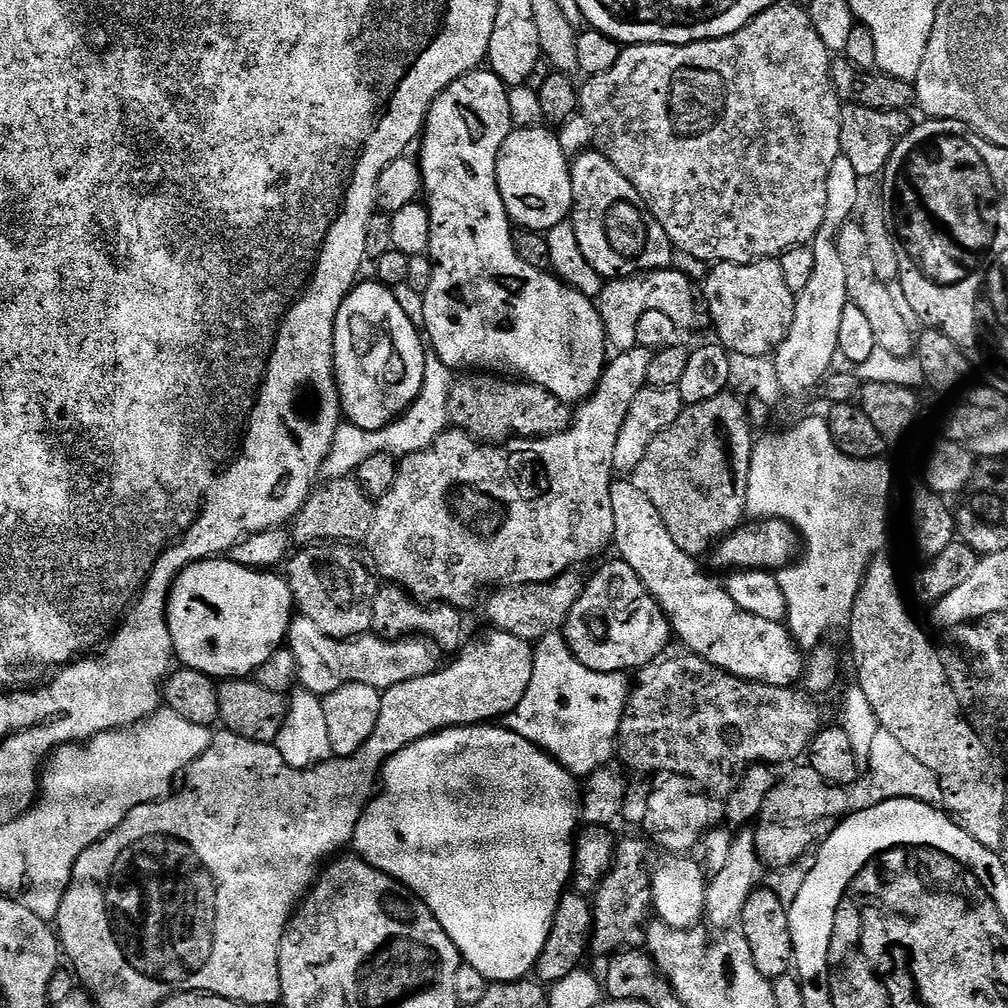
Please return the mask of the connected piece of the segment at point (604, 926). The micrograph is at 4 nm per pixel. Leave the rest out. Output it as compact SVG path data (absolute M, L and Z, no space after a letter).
M621 839L616 845L612 868L591 897L592 935L590 948L594 953L615 954L631 949L645 939L646 921L652 908L652 877L648 864L648 848L640 840Z

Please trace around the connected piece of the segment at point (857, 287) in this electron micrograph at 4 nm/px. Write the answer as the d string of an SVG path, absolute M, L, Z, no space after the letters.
M849 222L841 226L840 233L836 235L836 245L838 258L842 258L842 267L846 269L846 294L850 303L858 306L862 314L866 314L866 319L870 321L870 326L874 330L876 346L889 354L911 357L914 352L914 331L901 319L887 284L879 281L874 274L866 246L865 231L862 230L860 223Z

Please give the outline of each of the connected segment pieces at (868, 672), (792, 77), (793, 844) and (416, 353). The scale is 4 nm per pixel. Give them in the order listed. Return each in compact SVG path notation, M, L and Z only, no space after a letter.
M874 570L864 573L864 580L854 598L852 612L846 617L846 628L847 624L852 664L856 667L856 684L860 687L857 689L859 695L866 698L881 729L890 734L890 738L898 738L898 746L902 746L913 765L919 766L925 773L928 771L937 780L936 792L940 795L941 804L939 807L950 819L962 831L970 834L974 842L993 850L999 849L1000 843L1006 838L1006 819L1003 816L1002 788L1001 785L996 785L992 768L988 765L989 753L982 747L979 736L962 715L962 709L944 679L944 667L940 665L937 645L928 641L927 634L908 613L894 573Z
M777 2L762 14L758 14L755 20L750 21L746 26L742 26L742 30L738 30L732 36L723 36L717 40L710 40L699 44L629 44L626 50L621 51L620 60L614 62L614 70L606 70L604 76L589 76L586 83L588 85L585 88L583 85L579 89L579 111L588 117L590 130L594 134L595 147L602 150L606 159L628 179L630 186L634 186L638 190L641 204L652 213L652 217L655 220L659 220L662 230L666 230L666 234L670 238L670 242L674 245L677 253L692 252L694 259L708 260L707 262L751 262L754 260L770 260L779 257L781 252L785 252L791 248L811 245L812 238L818 234L825 214L826 178L828 177L830 166L834 166L838 155L840 117L838 115L838 97L834 86L830 83L830 53L826 50L826 46L820 44L818 30L812 28L812 20L808 17L803 3L784 4L784 2Z
M811 774L773 783L754 821L756 857L760 864L765 869L788 868L827 840L846 815L848 796L844 792L847 791L843 787L826 784Z
M360 282L353 287L338 310L334 326L334 372L340 391L340 407L347 423L362 430L384 428L403 414L418 398L426 370L426 344L417 321L415 324L408 317L393 289L379 282L371 283Z

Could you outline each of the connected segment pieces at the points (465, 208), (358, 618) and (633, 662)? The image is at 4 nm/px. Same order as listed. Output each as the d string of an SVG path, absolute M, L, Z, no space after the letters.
M490 70L467 72L462 78L453 82L432 103L432 108L428 111L428 118L424 122L422 139L418 144L418 149L420 148L418 163L420 165L420 177L424 179L422 192L426 197L428 213L430 214L430 246L428 252L432 258L432 277L430 278L430 286L422 293L422 300L424 300L424 324L422 320L422 328L426 333L426 340L431 351L450 369L464 368L460 370L475 370L480 374L495 374L501 378L515 378L521 382L545 388L563 404L579 406L595 392L604 373L606 337L600 309L589 297L583 296L576 289L569 288L563 280L557 278L551 271L539 272L534 270L534 266L526 266L526 262L522 262L522 258L518 258L518 254L514 254L514 242L512 241L514 225L508 219L508 211L502 202L502 194L498 190L498 182L496 181L496 163L498 162L498 154L502 150L502 142L506 142L508 135L514 131L510 118L508 90L508 85L503 84Z
M340 542L331 546L304 546L299 551L286 564L286 579L295 611L310 618L322 634L335 640L350 640L371 633L374 576L369 565L363 559L360 561L351 547Z
M613 560L613 564L602 565L592 577L587 577L562 635L582 666L595 672L628 674L631 668L639 670L659 661L674 633L664 612L656 605L656 599L642 586L638 574L634 574L623 560Z

